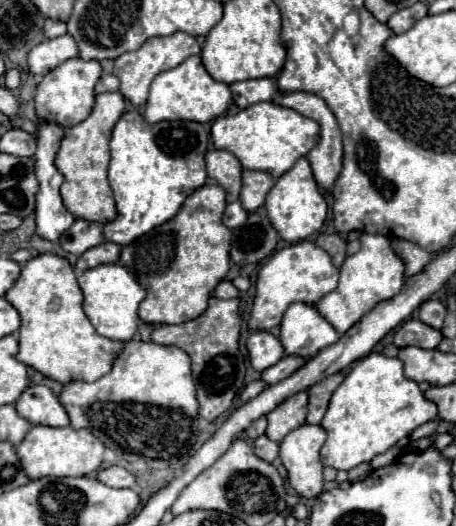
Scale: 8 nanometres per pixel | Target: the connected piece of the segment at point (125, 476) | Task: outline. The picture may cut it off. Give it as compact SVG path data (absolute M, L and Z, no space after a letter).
M110 466L106 470L100 470L96 476L102 484L112 486L112 488L134 488L136 486L136 478L134 474L130 474L126 468L122 466Z

